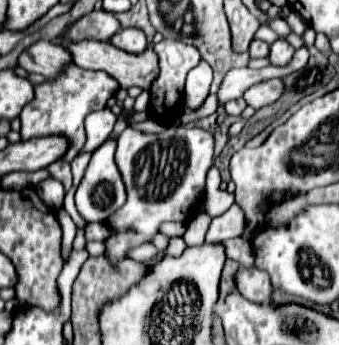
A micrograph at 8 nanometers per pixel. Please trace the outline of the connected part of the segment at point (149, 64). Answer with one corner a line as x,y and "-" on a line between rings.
80,40
80,42
68,42
68,52
72,54
72,60
76,66
86,70
104,70
110,76
114,76
122,88
138,86
148,90
152,82
158,76
158,58
152,48
146,48
142,54
130,54
124,50
118,50
110,42
96,42
96,40

